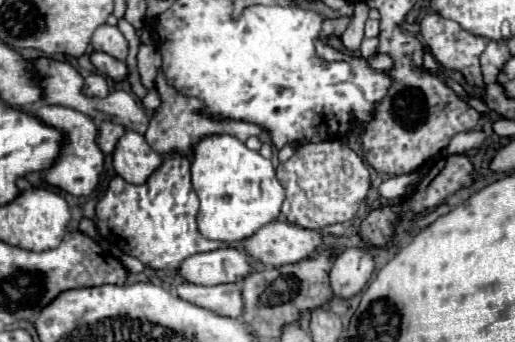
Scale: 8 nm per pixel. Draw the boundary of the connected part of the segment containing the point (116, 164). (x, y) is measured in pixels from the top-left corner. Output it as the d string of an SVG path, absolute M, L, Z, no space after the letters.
M127 130L123 138L119 138L117 148L113 152L113 168L115 172L131 184L143 184L147 178L163 164L163 158L151 150L145 136Z

